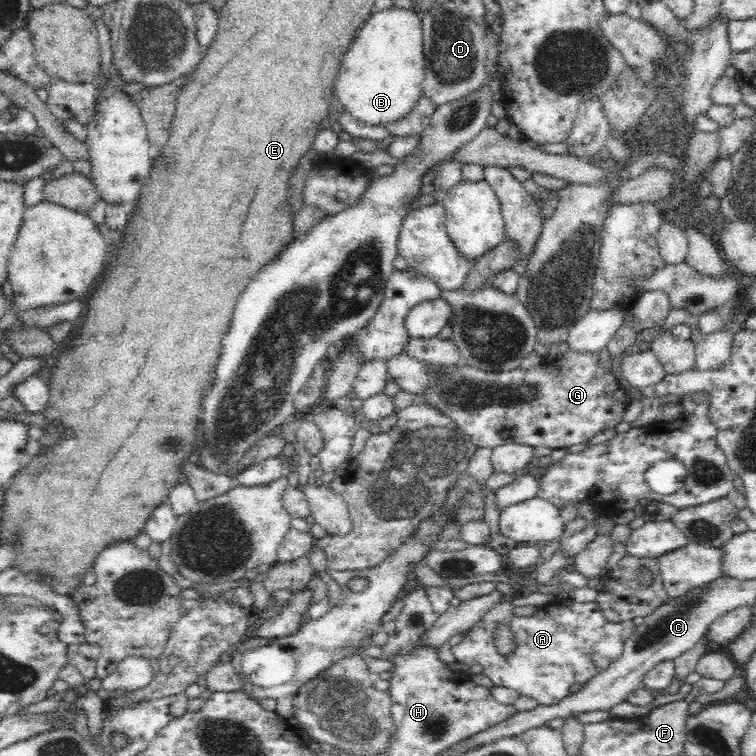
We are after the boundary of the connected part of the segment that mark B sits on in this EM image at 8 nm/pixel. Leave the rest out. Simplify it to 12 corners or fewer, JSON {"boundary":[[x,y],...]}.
{"boundary":[[390,7],[355,32],[334,96],[402,120],[423,94],[422,20]]}

